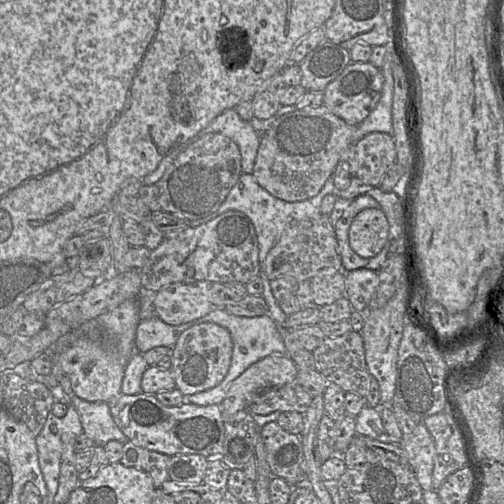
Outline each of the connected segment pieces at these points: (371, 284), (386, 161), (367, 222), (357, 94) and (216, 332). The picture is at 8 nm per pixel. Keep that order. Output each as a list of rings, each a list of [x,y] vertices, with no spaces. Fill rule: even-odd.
[[[355,269],[345,272],[345,296],[354,311],[361,312],[368,307],[379,284],[377,271]]]
[[[372,132],[355,143],[358,177],[365,184],[377,187],[387,171],[396,162],[393,137],[387,133]]]
[[[365,208],[353,219],[349,229],[349,245],[360,257],[372,258],[386,244],[389,224],[382,209]]]
[[[350,62],[323,91],[323,105],[350,125],[361,123],[378,103],[383,87],[381,70],[367,62]]]
[[[205,322],[183,331],[171,349],[171,372],[176,388],[185,396],[211,389],[218,385],[228,372],[233,351],[229,331],[216,323]]]

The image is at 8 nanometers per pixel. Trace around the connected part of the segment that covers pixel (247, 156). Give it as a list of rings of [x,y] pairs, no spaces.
[[[229,109],[218,115],[198,134],[219,133],[229,137],[239,147],[242,173],[252,174],[260,145],[260,133],[256,122],[244,121],[235,109]]]

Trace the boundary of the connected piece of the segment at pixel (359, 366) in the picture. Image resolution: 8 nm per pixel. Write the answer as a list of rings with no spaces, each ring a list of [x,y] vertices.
[[[352,330],[339,337],[325,337],[312,353],[314,368],[329,382],[345,392],[367,396],[372,376],[365,362],[360,332]]]

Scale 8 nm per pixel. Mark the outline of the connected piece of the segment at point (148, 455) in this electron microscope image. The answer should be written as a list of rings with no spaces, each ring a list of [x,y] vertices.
[[[127,440],[123,444],[123,452],[120,459],[126,467],[132,467],[146,472],[152,478],[153,485],[160,489],[161,485],[169,479],[168,476],[168,455],[148,450]]]

